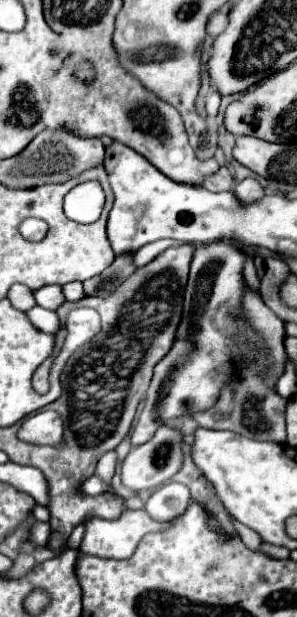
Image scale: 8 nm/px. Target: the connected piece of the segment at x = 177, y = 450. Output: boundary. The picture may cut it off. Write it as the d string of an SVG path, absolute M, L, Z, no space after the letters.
M161 426L155 436L141 444L131 448L131 452L127 454L127 458L121 464L121 480L123 486L133 490L133 492L141 492L141 490L155 490L161 484L165 484L167 480L171 480L171 476L181 468L183 462L183 452L181 452L181 434L173 428Z

